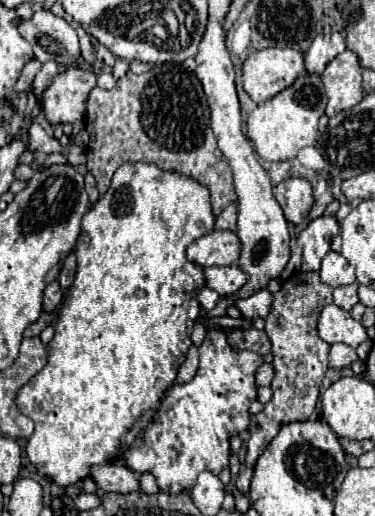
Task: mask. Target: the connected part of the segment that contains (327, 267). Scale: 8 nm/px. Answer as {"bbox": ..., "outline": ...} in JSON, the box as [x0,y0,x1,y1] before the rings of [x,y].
{"bbox":[321,251,355,287],"outline":[[[329,251],[323,261],[321,261],[321,281],[331,285],[331,287],[341,287],[341,285],[351,285],[355,283],[355,267],[345,261],[343,255]]]}

